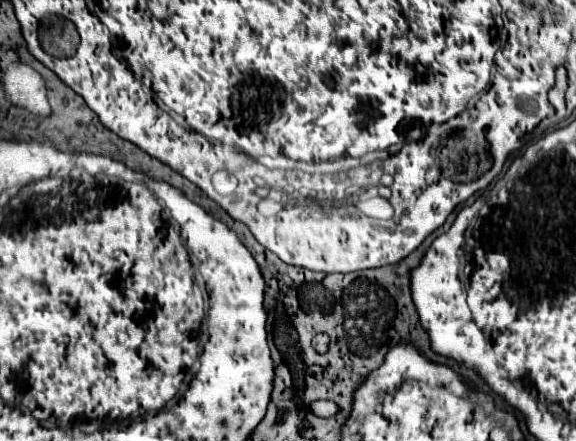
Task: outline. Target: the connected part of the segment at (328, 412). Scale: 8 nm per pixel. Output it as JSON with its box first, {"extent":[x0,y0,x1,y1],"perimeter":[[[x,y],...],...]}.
{"extent":[309,401,337,417],"perimeter":[[[315,401],[315,405],[309,405],[309,411],[317,417],[333,417],[337,413],[337,405],[333,401]]]}

